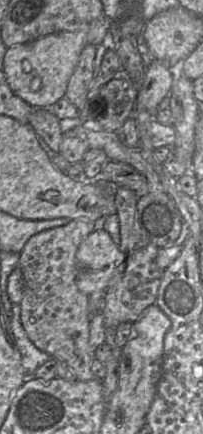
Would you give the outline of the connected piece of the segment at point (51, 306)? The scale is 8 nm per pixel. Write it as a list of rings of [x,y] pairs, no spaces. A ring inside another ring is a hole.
[[[75,219],[65,226],[38,233],[26,243],[19,259],[24,283],[23,298],[20,303],[21,323],[24,330],[38,349],[50,355],[51,359],[66,362],[80,381],[89,381],[96,377],[91,371],[94,358],[89,355],[90,319],[92,317],[90,301],[88,296],[81,293],[76,286],[76,253],[81,242],[99,225],[100,222],[93,222],[89,219]]]

